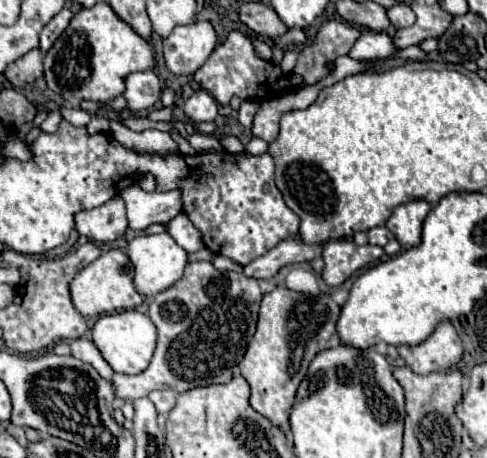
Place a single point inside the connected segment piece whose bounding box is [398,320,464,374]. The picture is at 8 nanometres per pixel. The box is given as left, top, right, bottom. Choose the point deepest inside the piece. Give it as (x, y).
(443, 349)

